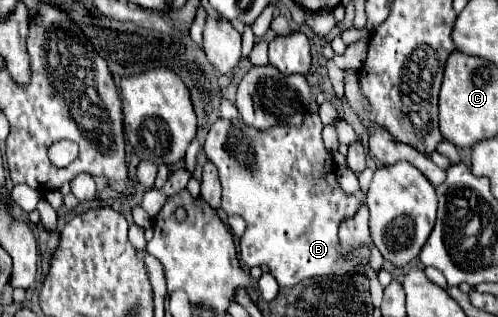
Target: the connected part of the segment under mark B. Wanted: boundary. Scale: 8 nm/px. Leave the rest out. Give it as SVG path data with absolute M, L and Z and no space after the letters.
M307 116L303 126L273 126L271 130L259 132L251 136L251 128L241 120L223 120L219 118L207 132L203 152L209 162L219 170L223 198L221 208L227 214L237 214L245 218L247 230L239 242L241 260L253 266L269 266L269 274L279 282L279 286L295 286L297 282L323 274L345 274L355 272L351 260L367 258L367 250L347 252L339 244L339 222L347 216L353 216L363 202L363 192L347 196L337 184L337 170L333 166L333 158L327 152L323 138L323 124L319 116Z

